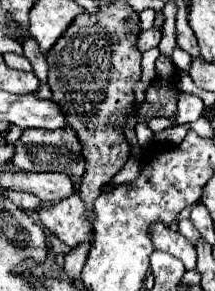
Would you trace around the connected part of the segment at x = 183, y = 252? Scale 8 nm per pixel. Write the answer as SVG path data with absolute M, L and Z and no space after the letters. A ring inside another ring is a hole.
M159 220L159 222L153 222L153 228L149 228L149 236L153 240L155 250L169 252L169 254L177 256L185 264L187 270L195 268L195 258L197 258L195 248L179 232L165 228L165 224L161 224L161 220Z

